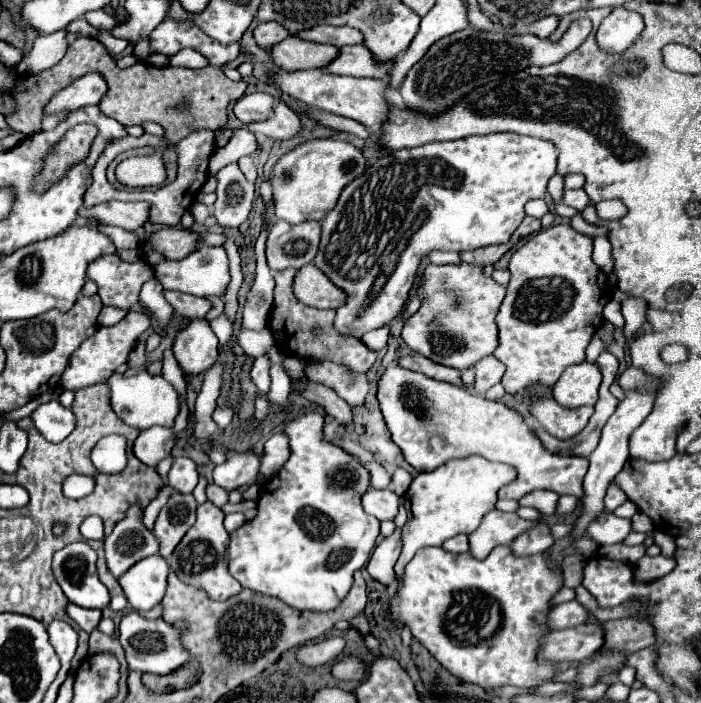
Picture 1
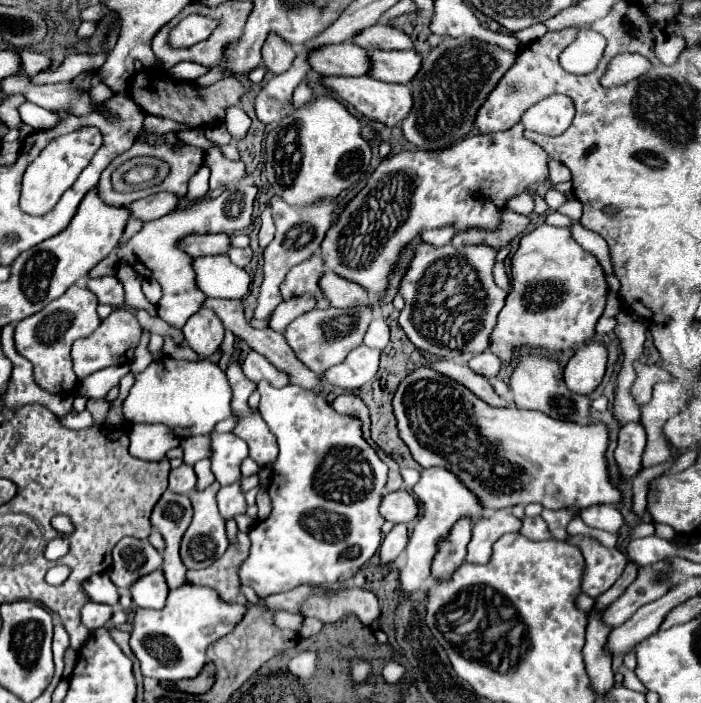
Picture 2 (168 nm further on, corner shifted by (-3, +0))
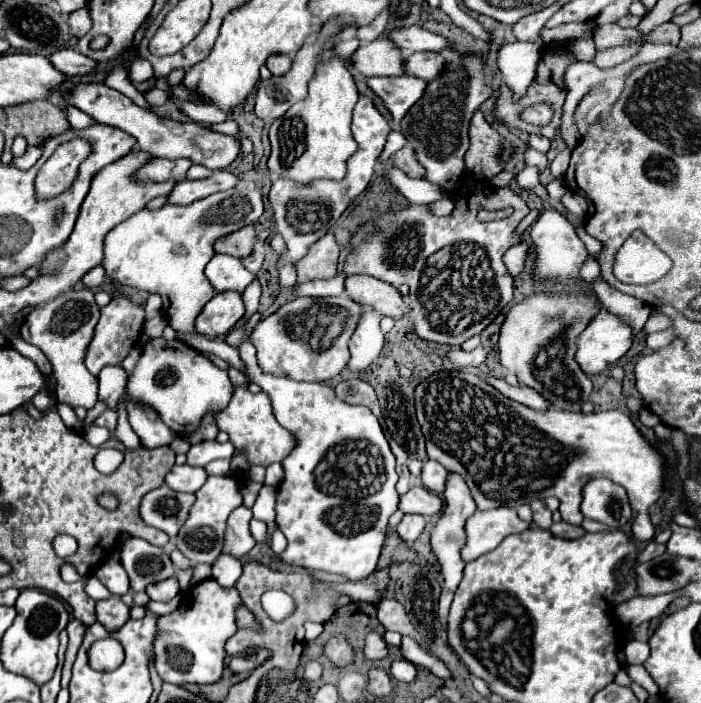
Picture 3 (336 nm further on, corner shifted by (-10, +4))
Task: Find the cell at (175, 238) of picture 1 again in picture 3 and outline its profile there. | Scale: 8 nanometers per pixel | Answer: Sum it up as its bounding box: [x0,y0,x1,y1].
[215,224,257,258]

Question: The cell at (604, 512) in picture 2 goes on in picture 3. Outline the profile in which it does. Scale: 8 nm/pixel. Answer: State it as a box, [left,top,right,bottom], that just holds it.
[581,478,633,528]

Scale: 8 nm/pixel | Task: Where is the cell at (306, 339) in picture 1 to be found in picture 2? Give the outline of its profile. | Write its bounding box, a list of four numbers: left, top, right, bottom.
[280,254,330,310]

